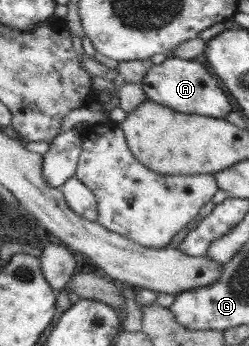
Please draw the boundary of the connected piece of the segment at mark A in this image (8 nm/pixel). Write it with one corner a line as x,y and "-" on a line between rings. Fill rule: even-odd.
170,56
158,65
152,64
141,84
148,100
184,114
220,119
225,118
232,111
230,101
218,81
195,59
187,60

